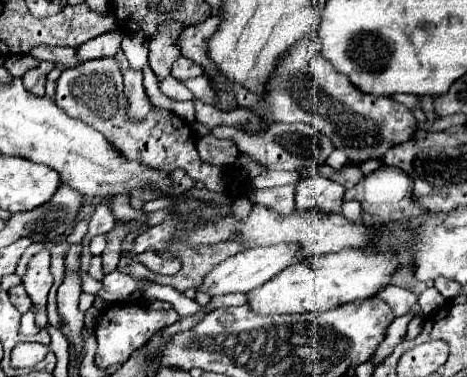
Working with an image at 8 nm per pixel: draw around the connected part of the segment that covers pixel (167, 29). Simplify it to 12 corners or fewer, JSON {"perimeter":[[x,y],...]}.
{"perimeter":[[164,22],[150,40],[150,68],[162,82],[180,50],[180,22]]}

